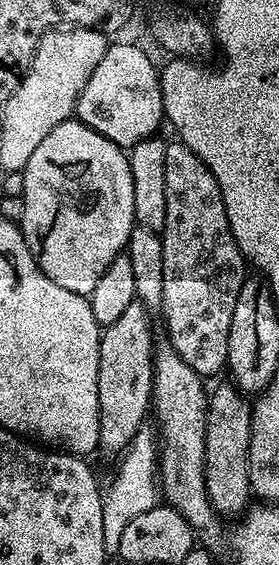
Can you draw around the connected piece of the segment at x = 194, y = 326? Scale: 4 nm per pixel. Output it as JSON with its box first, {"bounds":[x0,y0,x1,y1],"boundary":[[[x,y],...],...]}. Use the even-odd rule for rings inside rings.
{"bounds":[160,141,246,377],"boundary":[[[179,141],[165,146],[164,169],[166,177],[166,221],[160,235],[162,241],[162,293],[160,307],[164,311],[164,327],[168,330],[167,342],[201,377],[216,375],[225,370],[228,361],[228,334],[230,317],[238,289],[244,284],[246,260],[238,249],[228,227],[226,205],[216,178],[189,147]]]}

